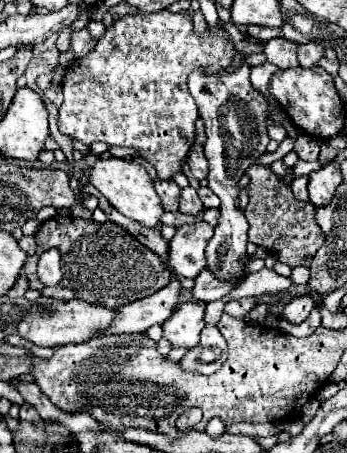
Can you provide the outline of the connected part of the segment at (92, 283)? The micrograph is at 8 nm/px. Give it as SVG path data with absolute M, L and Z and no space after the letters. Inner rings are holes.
M55 215L53 219L41 223L39 231L35 233L35 241L37 241L37 253L27 259L23 273L27 273L29 287L37 289L45 297L53 297L59 301L83 299L91 305L115 309L119 307L119 301L121 305L125 305L125 303L143 299L163 289L171 281L171 273L153 251L145 249L125 229L121 229L119 225L111 225L109 221L99 225L93 219ZM51 247L57 247L61 251L63 279L53 287L43 287L37 279L37 261L41 253L45 253ZM115 279L123 279L121 295L119 295L119 287L115 285Z

